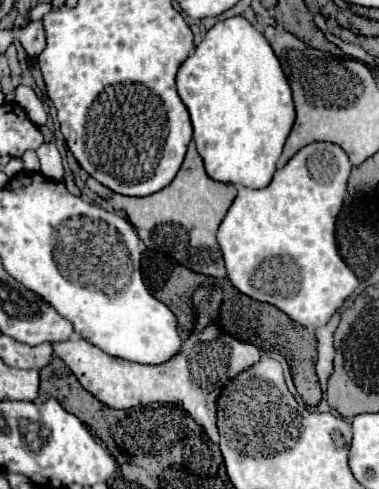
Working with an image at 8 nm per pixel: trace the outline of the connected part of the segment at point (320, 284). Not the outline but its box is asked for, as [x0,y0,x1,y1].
[218,143,358,327]

